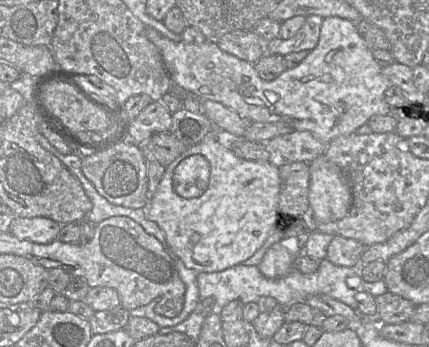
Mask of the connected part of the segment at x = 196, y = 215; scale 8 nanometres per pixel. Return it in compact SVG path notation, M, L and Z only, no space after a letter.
M213 131L208 133L204 139L183 152L171 164L169 164L164 172L164 175L159 183L159 186L145 207L146 216L149 220L154 221L164 231L166 240L171 246L175 254L184 262L187 268L198 273L201 272L219 272L235 265L242 264L245 260L255 254L261 248L271 232L279 227L279 218L281 223L289 218L283 217L278 210L278 200L280 193L280 176L279 164L274 164L270 161L258 162L248 161L236 156L230 149L228 144L221 138L217 137Z

